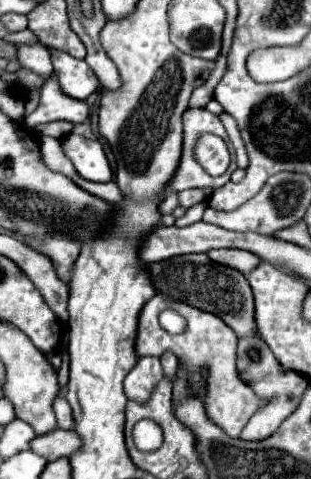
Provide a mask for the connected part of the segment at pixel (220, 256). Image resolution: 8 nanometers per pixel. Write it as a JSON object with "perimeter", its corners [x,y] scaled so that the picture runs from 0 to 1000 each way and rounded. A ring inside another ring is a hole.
{"perimeter":[[[685,520],[666,532],[678,537],[678,545],[756,557],[775,570],[801,570],[833,549],[826,532],[807,532],[794,524],[762,524],[762,520]]]}

